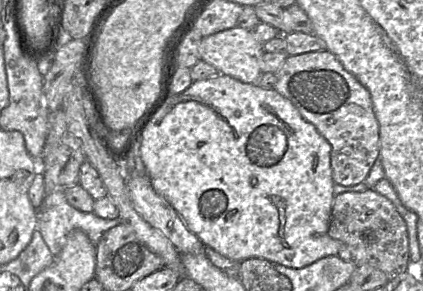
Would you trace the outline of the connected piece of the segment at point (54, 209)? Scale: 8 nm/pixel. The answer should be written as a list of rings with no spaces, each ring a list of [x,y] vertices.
[[[56,189],[52,193],[47,194],[43,199],[42,205],[37,208],[37,229],[40,231],[42,238],[54,257],[61,252],[70,231],[81,229],[96,246],[107,230],[121,223],[122,221],[120,218],[104,219],[93,212],[82,212],[77,210],[68,203],[63,189]]]

